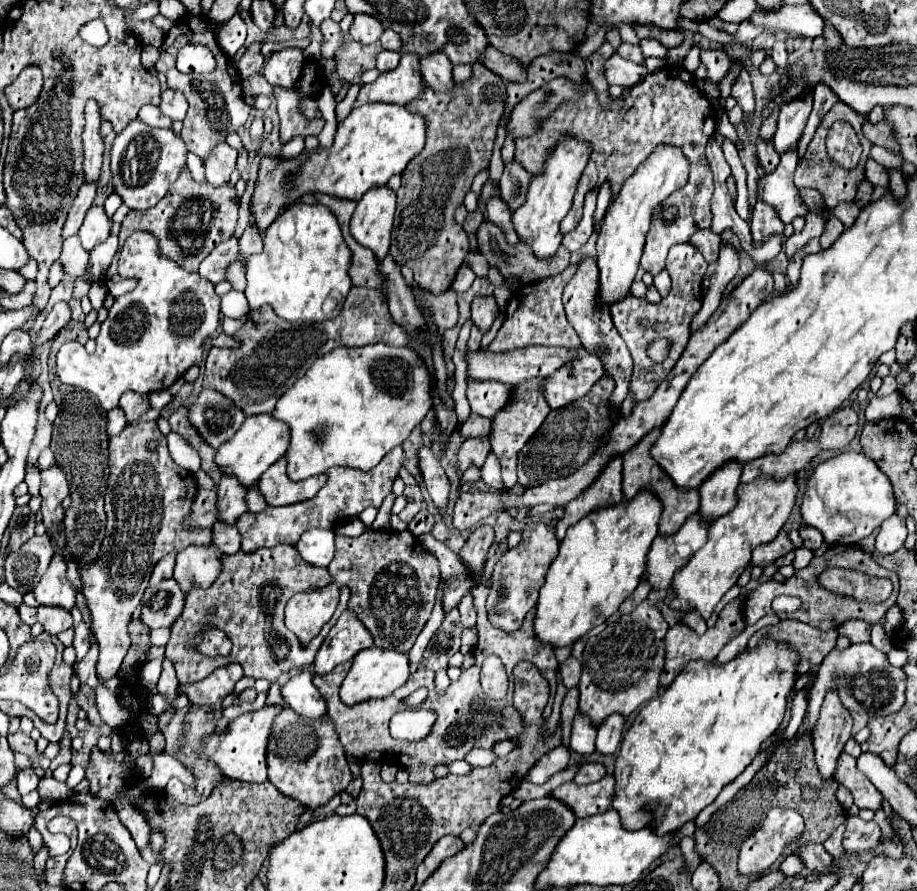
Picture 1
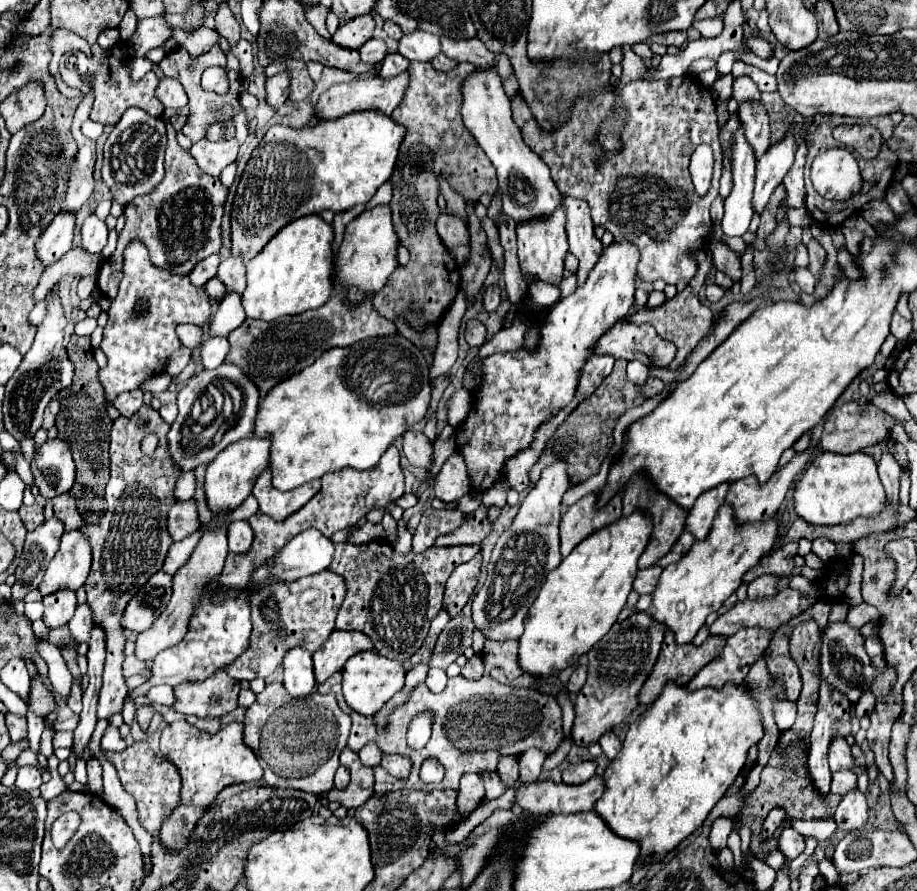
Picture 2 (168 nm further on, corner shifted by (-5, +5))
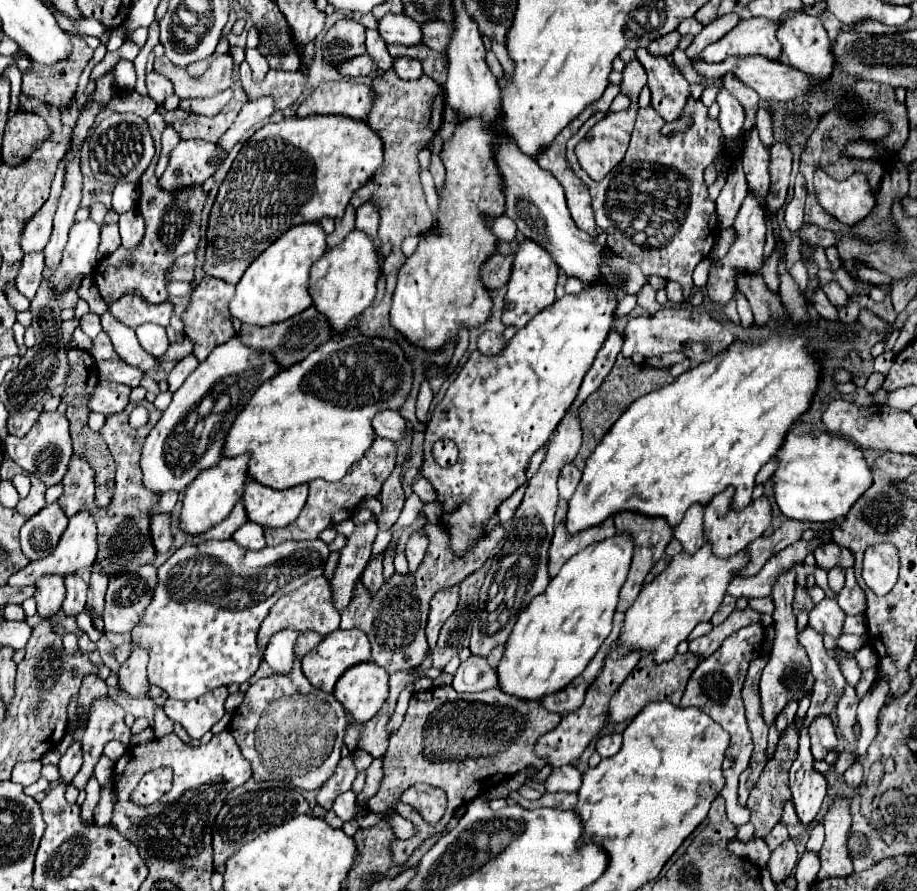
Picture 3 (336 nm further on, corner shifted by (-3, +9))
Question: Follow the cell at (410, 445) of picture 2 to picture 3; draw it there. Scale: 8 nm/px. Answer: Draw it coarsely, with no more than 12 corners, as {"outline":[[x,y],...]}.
{"outline":[[393,410],[373,418],[377,436],[401,442],[407,436],[405,418]]}

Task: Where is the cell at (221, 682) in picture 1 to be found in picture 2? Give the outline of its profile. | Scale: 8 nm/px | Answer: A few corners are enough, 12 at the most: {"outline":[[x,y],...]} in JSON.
{"outline":[[217,672],[179,684],[173,710],[221,718],[237,708],[239,682]]}

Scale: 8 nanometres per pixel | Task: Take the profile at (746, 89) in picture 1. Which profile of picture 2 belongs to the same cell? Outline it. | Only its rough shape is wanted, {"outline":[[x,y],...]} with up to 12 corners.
{"outline":[[741,104],[747,140],[761,158],[771,146],[763,104]]}

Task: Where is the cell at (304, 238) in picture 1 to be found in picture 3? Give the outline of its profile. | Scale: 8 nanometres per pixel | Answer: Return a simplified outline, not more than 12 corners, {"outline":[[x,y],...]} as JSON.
{"outline":[[319,224],[279,236],[243,274],[235,318],[267,326],[313,304]]}

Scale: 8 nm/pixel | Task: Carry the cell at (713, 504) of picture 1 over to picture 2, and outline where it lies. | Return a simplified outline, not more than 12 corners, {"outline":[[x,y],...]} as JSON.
{"outline":[[729,484],[707,490],[689,510],[685,530],[707,538]]}

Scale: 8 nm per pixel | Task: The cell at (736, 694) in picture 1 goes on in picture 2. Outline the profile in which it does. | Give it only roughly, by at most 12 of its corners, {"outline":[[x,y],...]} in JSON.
{"outline":[[667,684],[593,810],[659,862],[759,740],[743,686]]}

